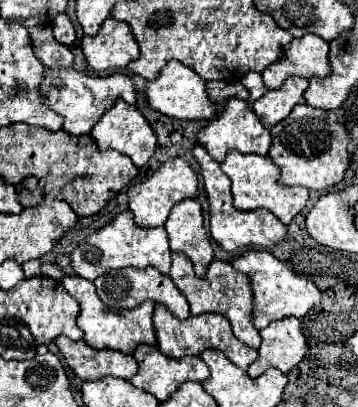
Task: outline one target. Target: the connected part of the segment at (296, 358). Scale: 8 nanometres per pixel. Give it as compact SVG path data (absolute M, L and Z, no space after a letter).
M291 317L275 321L259 331L263 343L259 347L259 359L247 369L249 377L259 377L269 367L289 373L299 361L303 361L309 353L309 345L301 327L301 321Z

